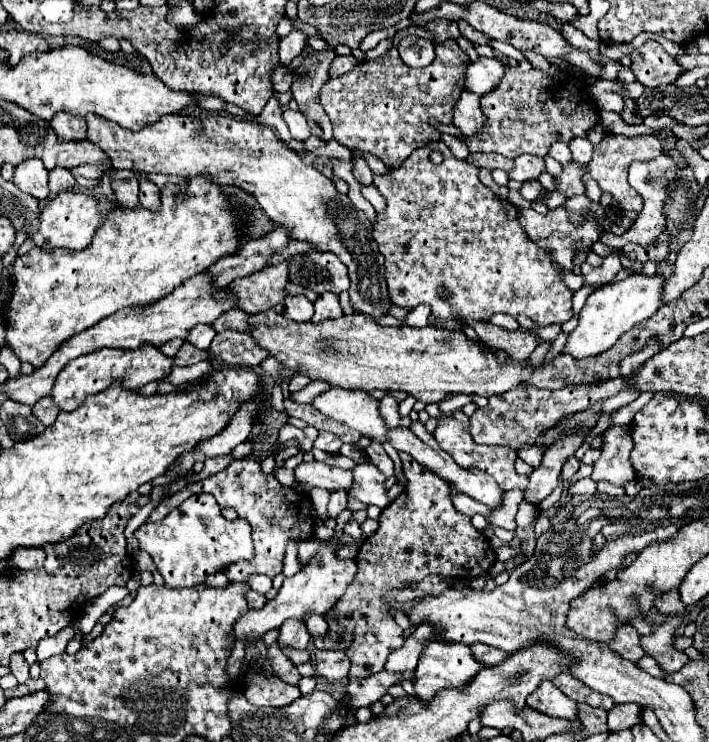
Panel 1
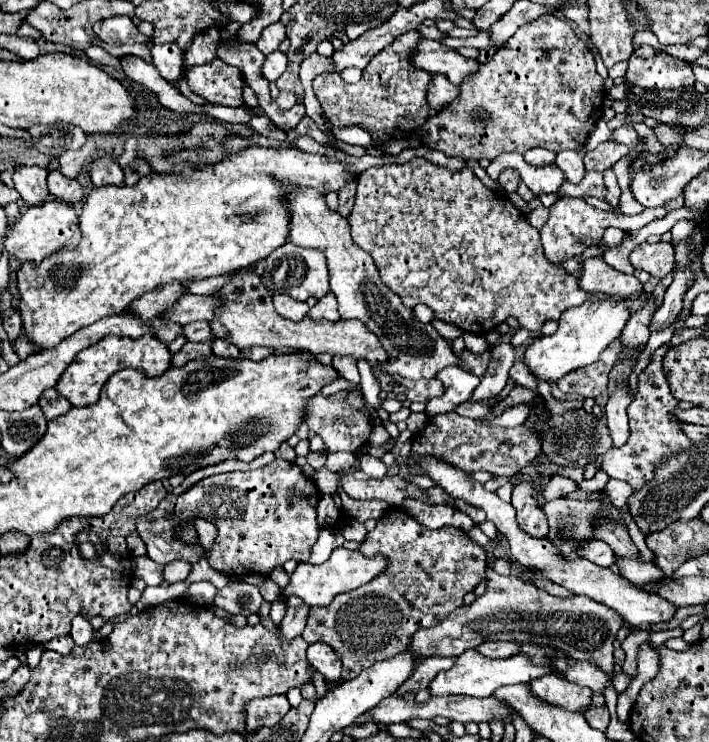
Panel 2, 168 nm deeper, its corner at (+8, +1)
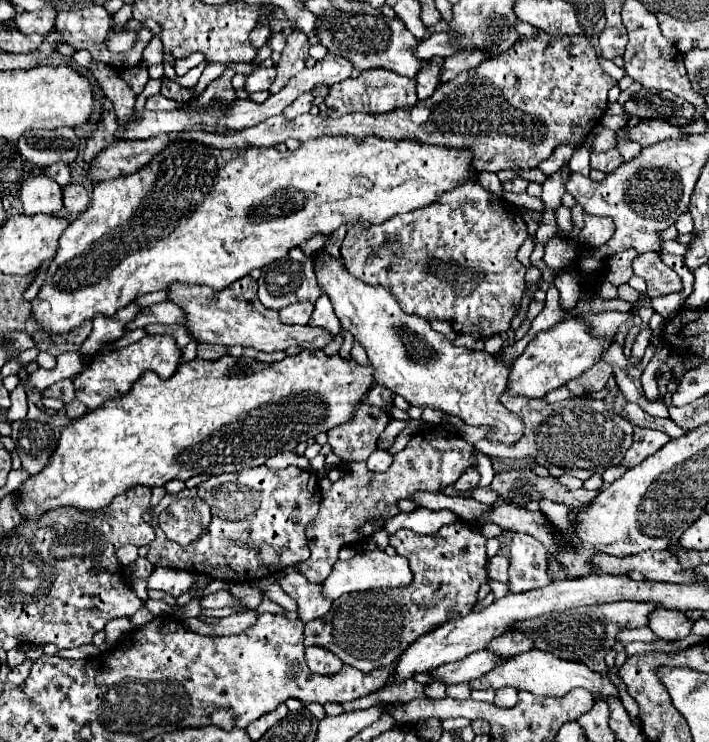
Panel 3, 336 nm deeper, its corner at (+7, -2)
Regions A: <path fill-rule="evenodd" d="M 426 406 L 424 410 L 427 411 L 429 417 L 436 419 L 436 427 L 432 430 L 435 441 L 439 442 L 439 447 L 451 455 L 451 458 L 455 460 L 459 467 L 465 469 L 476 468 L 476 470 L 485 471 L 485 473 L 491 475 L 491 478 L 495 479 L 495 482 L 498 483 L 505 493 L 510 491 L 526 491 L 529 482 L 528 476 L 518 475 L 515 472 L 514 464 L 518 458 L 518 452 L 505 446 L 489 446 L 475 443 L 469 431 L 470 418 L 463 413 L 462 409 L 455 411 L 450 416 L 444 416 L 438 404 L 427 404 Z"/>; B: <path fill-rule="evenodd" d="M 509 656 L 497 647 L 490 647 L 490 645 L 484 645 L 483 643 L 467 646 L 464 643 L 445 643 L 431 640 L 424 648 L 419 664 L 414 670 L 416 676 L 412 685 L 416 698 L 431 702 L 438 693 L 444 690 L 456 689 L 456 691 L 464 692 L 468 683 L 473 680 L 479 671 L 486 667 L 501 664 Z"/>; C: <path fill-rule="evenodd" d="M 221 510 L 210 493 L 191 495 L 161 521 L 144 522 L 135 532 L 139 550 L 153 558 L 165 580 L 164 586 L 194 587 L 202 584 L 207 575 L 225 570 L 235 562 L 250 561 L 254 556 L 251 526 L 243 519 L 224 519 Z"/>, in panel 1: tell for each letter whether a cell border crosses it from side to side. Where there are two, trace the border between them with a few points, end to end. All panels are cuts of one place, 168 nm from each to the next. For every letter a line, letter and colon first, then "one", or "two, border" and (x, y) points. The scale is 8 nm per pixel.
A: one
B: two, border (471, 646), (471, 653), (486, 666)
C: one

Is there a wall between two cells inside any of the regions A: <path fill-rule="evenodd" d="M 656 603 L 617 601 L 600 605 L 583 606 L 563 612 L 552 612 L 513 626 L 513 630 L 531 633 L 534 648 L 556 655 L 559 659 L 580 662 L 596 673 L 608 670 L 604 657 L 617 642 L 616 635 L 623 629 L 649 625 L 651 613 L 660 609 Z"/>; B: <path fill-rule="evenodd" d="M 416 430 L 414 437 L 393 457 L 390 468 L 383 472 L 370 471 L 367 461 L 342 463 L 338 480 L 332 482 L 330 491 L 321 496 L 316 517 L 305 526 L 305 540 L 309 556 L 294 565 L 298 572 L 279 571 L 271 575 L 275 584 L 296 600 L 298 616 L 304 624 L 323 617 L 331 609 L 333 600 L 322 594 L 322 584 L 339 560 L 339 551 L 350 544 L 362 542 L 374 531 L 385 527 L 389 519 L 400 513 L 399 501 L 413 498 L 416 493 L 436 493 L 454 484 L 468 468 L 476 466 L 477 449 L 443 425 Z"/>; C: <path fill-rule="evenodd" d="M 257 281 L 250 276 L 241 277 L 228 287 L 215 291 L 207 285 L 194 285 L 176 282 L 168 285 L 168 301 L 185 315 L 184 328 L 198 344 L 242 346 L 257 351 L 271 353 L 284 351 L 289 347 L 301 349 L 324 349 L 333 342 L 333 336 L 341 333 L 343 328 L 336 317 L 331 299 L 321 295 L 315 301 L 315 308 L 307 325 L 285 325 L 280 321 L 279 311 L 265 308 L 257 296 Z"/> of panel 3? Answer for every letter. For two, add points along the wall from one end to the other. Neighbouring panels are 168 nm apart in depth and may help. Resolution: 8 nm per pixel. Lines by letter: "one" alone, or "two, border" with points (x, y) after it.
A: one
B: two, border (297, 572), (307, 580), (320, 584)
C: two, border (307, 325), (323, 328), (333, 335)

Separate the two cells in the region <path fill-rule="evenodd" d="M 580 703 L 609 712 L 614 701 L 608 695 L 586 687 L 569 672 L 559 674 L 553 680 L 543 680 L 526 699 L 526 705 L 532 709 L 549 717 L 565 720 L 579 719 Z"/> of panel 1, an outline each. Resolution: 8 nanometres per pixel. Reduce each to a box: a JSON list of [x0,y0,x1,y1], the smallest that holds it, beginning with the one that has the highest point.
[[552,672,614,712],[526,680,579,720]]

